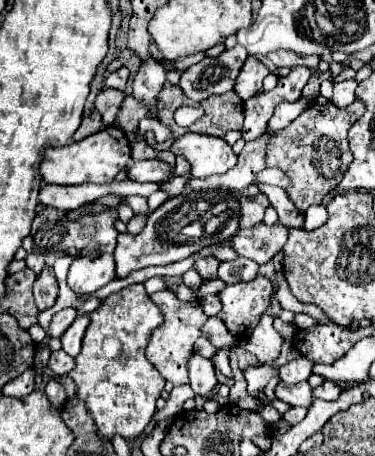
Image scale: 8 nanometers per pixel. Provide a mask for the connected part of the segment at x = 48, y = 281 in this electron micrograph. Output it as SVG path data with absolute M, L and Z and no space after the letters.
M45 266L43 272L37 276L35 284L33 284L33 294L35 294L35 304L39 310L47 310L55 304L57 300L57 278L53 274L53 268Z

